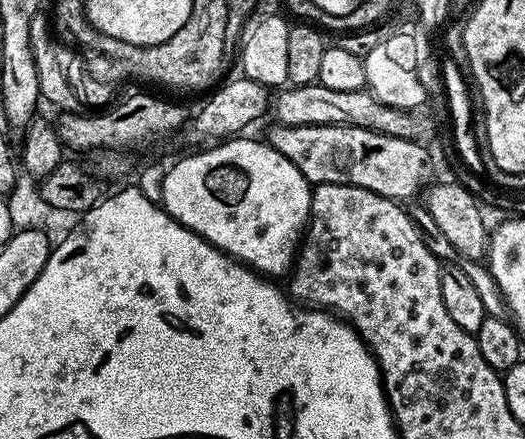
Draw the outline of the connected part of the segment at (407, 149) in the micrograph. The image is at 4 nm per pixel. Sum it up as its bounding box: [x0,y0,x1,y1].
[265,123,428,199]

